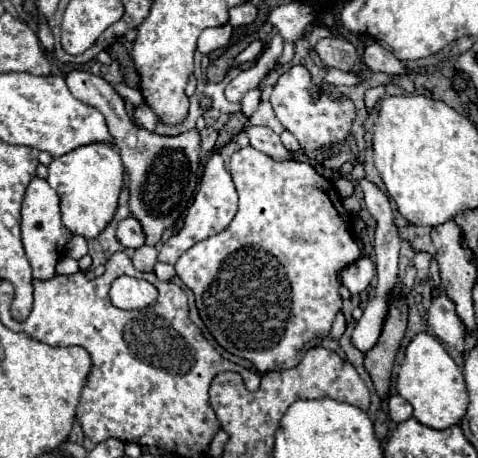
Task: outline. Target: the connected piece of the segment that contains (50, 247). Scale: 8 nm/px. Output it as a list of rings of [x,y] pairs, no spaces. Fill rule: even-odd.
[[[34,177],[30,181],[30,189],[26,189],[24,203],[22,203],[22,243],[26,257],[30,259],[32,273],[36,279],[50,279],[56,275],[54,267],[60,259],[60,251],[64,245],[72,239],[72,233],[64,227],[60,219],[60,209],[58,209],[58,195],[56,191],[48,185],[46,179]]]

